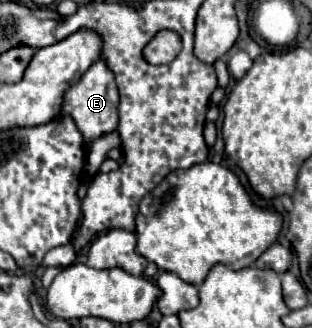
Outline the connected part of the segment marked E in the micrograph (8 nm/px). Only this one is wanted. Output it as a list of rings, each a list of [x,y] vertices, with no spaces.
[[[98,58],[94,62],[92,68],[88,68],[88,72],[80,78],[80,82],[76,82],[64,96],[64,106],[62,106],[62,116],[70,114],[74,118],[74,122],[78,124],[80,132],[84,134],[86,142],[94,142],[96,136],[100,134],[108,134],[112,130],[116,130],[118,126],[118,88],[116,88],[116,80],[112,70],[108,68],[104,58]]]

